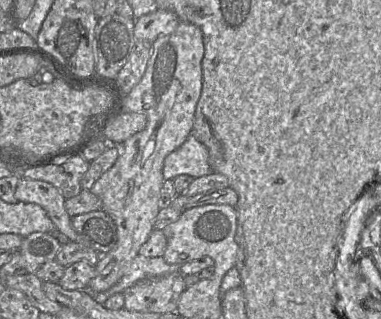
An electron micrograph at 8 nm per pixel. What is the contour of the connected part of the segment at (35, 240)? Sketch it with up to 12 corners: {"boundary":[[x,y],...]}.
{"boundary":[[52,233],[23,238],[18,250],[28,273],[54,261],[61,244]]}

